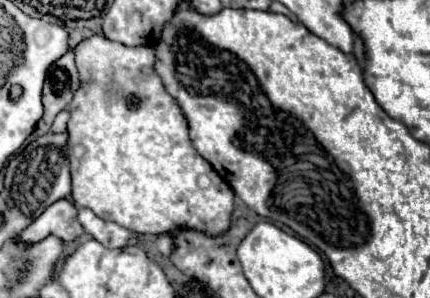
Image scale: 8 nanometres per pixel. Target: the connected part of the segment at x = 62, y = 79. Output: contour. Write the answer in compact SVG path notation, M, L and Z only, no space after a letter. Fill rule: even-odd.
M69 49L69 53L65 53L65 57L61 57L59 61L55 61L47 71L47 79L45 79L45 87L43 87L45 115L41 117L41 123L35 129L37 135L43 135L49 131L55 115L61 109L69 107L73 93L77 89L79 89L79 75L77 75L73 51Z

